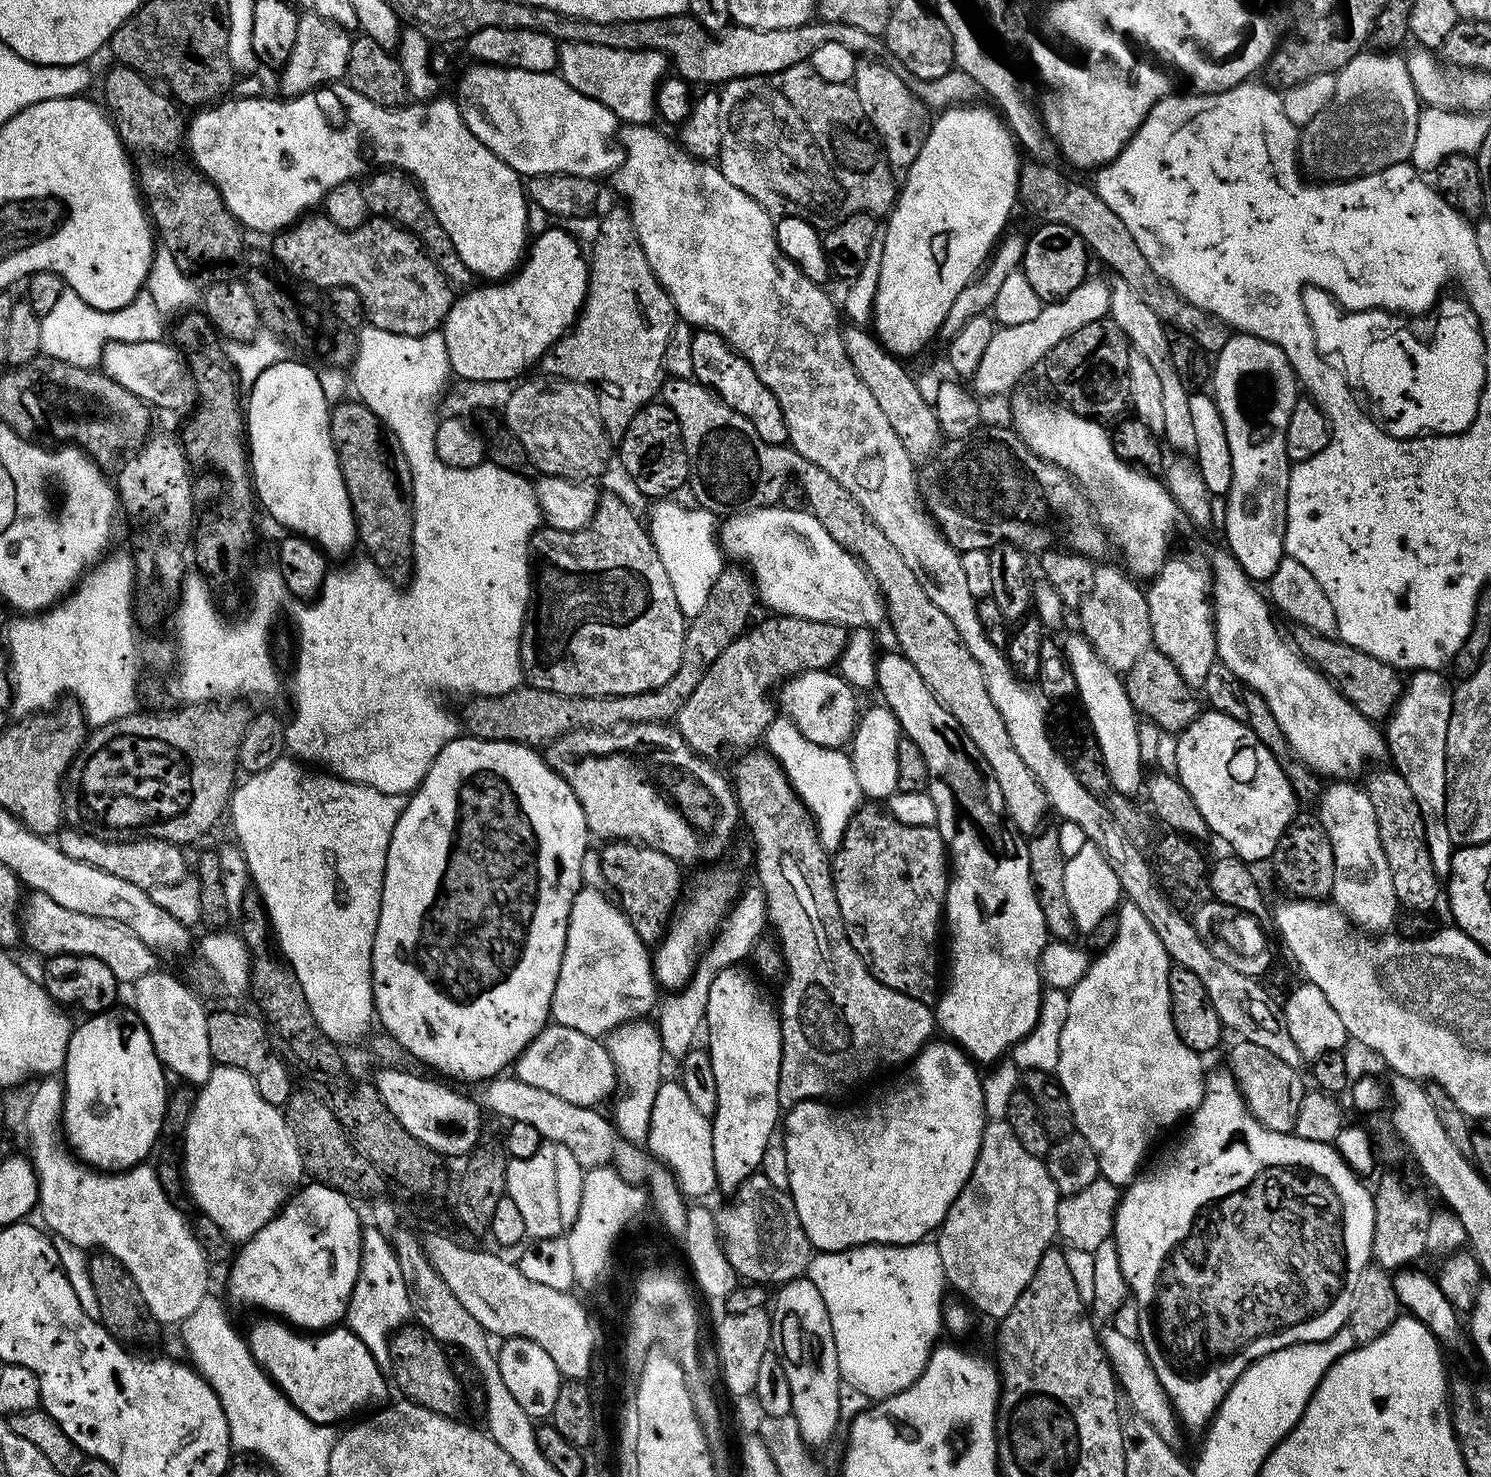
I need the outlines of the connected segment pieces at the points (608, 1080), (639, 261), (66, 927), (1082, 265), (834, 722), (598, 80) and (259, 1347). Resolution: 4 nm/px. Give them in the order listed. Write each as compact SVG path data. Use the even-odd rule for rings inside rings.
M555 1022L543 1028L519 1056L514 1074L523 1084L537 1086L583 1108L600 1105L616 1088L615 1068L607 1045L597 1037Z
M620 206L610 209L599 219L600 233L590 244L588 297L584 300L584 307L576 317L574 327L548 349L538 362L538 368L546 376L557 376L560 380L571 380L581 386L589 384L596 391L594 400L609 440L619 442L630 426L630 418L634 418L645 404L653 403L655 396L652 395L661 391L665 375L662 353L666 350L666 342L670 342L670 330L674 330L678 317L668 291L658 282L654 270L650 270L646 262L646 254L632 225L632 213L627 207Z
M29 891L23 901L22 940L25 945L28 943L34 951L44 952L45 957L57 956L60 952L65 952L66 954L82 954L90 958L98 958L98 962L106 962L106 966L110 966L110 970L120 982L125 982L124 980L134 982L146 974L150 974L157 967L157 953L126 926L106 918L94 918L90 914L78 914L74 910L66 910L62 906L58 906L58 902L54 902L54 898L50 898L44 892Z
M1041 223L1040 229L1033 236L1027 237L1024 245L1023 274L1031 289L1043 302L1051 302L1066 298L1070 290L1074 290L1089 275L1089 247L1082 237L1070 226L1054 223Z
M832 670L801 672L783 681L778 688L778 708L794 721L810 742L823 748L843 749L852 739L858 723L858 707L853 685ZM780 692L780 696L779 696Z
M561 43L556 68L572 89L602 103L621 123L652 124L658 114L656 92L669 71L670 61L664 53L654 50L624 51L589 43Z
M264 1319L268 1320L258 1323L246 1338L252 1357L287 1396L289 1403L306 1414L308 1420L335 1425L353 1412L366 1407L372 1410L389 1401L388 1384L381 1370L383 1367L349 1327L338 1324L308 1335L294 1331L277 1319Z

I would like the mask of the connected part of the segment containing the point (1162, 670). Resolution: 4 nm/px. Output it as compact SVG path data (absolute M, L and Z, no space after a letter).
M1154 646L1145 650L1130 666L1128 672L1123 673L1124 689L1135 706L1137 713L1145 721L1154 723L1164 734L1179 734L1189 728L1196 721L1202 711L1202 704L1196 701L1193 689L1178 674L1175 666L1168 661Z

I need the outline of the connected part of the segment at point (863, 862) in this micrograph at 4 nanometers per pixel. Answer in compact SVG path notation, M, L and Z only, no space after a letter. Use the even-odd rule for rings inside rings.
M864 802L852 815L852 821L830 863L838 910L842 914L850 946L864 959L864 964L878 982L890 986L890 990L931 1005L938 996L936 935L940 928L942 932L944 899L948 897L950 879L950 857L940 829L935 826L906 826L895 820L892 813L879 803Z

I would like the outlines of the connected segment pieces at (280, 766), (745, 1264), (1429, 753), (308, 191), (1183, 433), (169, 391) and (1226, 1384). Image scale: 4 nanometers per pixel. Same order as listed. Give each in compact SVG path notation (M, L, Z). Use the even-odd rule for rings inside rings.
M292 758L278 759L274 766L247 779L245 784L237 783L233 791L230 816L232 812L232 828L256 883L255 891L268 910L275 943L280 943L279 955L294 970L318 1026L337 1044L347 1046L374 1024L372 947L382 902L386 854L394 826L404 813L405 797L309 770Z
M758 1170L731 1193L729 1200L732 1201L724 1209L715 1213L720 1220L716 1226L718 1231L724 1228L724 1235L719 1239L721 1243L728 1240L723 1250L739 1279L765 1286L801 1279L808 1271L814 1249L806 1238L806 1230L802 1230L792 1193L774 1186L774 1182Z
M1413 671L1403 685L1396 707L1387 717L1386 746L1396 761L1396 771L1406 778L1406 786L1414 790L1418 798L1418 810L1422 810L1422 822L1426 830L1426 846L1434 862L1437 876L1444 878L1452 870L1454 845L1450 830L1446 830L1446 726L1450 726L1452 692L1450 684L1439 671Z
M333 82L327 86L314 88L302 96L289 96L283 101L285 104L267 104L264 99L263 95L241 96L235 101L237 104L217 102L211 105L210 110L197 111L200 113L197 114L196 120L189 119L186 124L186 148L188 144L189 154L196 159L194 161L195 167L202 170L203 175L209 177L212 183L219 187L220 197L227 203L230 214L239 222L241 229L247 230L249 233L251 233L250 231L269 232L269 234L283 232L285 228L291 228L305 214L311 213L315 209L312 207L315 204L317 207L318 202L323 201L324 195L334 186L347 180L359 181L369 171L368 164L376 163L376 166L387 166L389 169L399 170L415 181L420 191L423 192L424 199L432 208L432 213L438 218L442 230L446 230L446 234L450 234L450 242L454 242L454 250L458 250L462 262L466 262L473 277L485 276L483 278L485 281L499 282L513 275L520 267L526 255L526 245L530 240L527 230L529 201L526 199L526 188L522 183L522 177L509 164L499 160L490 149L482 146L482 142L478 142L478 138L474 138L474 134L468 132L467 126L462 123L459 115L454 114L454 104L451 99L435 100L432 98L427 102L408 102L395 108L383 108L370 102L370 98L362 98L362 94L358 94L344 82Z
M1119 278L1111 281L1108 303L1110 319L1120 327L1134 351L1142 354L1146 362L1150 362L1150 366L1158 372L1158 379L1162 382L1162 403L1166 417L1166 426L1162 433L1163 443L1167 447L1169 444L1176 451L1173 453L1183 454L1188 458L1195 457L1198 438L1194 434L1194 417L1190 415L1190 389L1182 386L1182 378L1178 378L1178 370L1172 364L1172 345L1166 325L1160 321L1158 314L1154 314L1150 306L1143 304L1138 294L1134 294L1134 290L1130 290L1130 286L1126 286Z
M161 339L154 342L107 343L100 359L101 371L155 409L176 412L188 407L191 409L198 398L194 391L191 367L187 357L175 345L169 344ZM171 372L173 376L168 376Z
M1227 1070L1209 1071L1204 1086L1204 1097L1191 1113L1192 1125L1188 1137L1164 1161L1152 1176L1141 1175L1123 1189L1120 1205L1116 1208L1116 1225L1112 1236L1117 1246L1121 1273L1124 1275L1130 1296L1136 1299L1136 1312L1140 1315L1138 1341L1144 1348L1148 1360L1160 1379L1168 1398L1172 1401L1179 1423L1185 1429L1200 1428L1211 1421L1224 1397L1232 1390L1245 1368L1260 1357L1289 1344L1313 1344L1330 1338L1339 1328L1348 1323L1352 1291L1358 1282L1362 1269L1369 1267L1372 1260L1372 1239L1374 1238L1373 1193L1365 1182L1339 1155L1331 1143L1306 1141L1295 1134L1272 1132L1259 1124L1240 1095L1240 1087Z

